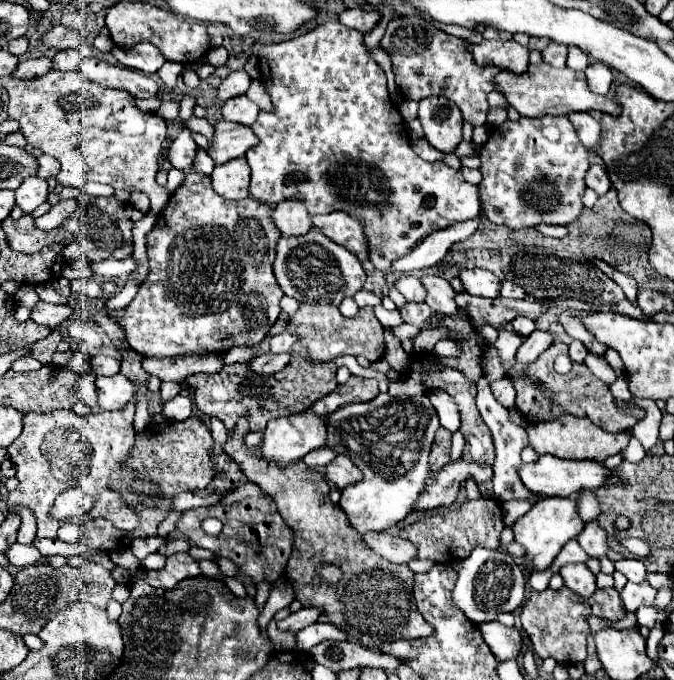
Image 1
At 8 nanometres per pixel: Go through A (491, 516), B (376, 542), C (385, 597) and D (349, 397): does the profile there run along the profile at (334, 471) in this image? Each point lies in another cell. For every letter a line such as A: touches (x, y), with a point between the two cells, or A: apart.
A: apart
B: apart
C: touches (326, 479)
D: apart

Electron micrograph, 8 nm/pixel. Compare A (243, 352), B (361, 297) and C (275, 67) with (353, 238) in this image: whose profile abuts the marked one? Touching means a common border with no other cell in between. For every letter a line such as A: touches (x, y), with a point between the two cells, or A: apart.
A: apart
B: apart
C: touches (356, 221)

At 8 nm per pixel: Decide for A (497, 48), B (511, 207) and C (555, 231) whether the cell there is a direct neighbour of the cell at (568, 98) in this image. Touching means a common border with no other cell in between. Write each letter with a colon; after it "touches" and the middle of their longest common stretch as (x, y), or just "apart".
A: touches (514, 73)
B: touches (544, 116)
C: apart

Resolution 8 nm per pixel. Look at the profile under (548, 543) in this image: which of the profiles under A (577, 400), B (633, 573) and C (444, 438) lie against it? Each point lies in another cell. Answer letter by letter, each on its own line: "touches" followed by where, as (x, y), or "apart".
A: apart
B: apart
C: apart

